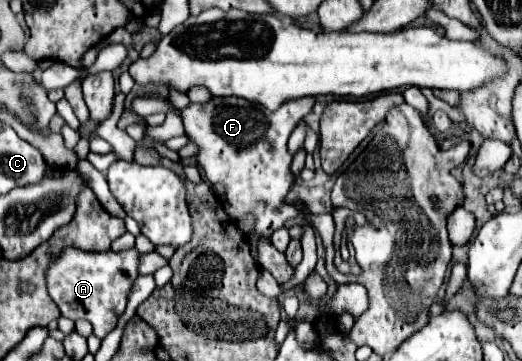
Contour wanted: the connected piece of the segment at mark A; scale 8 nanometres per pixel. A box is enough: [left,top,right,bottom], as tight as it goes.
[48,249,138,339]

